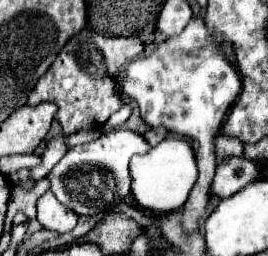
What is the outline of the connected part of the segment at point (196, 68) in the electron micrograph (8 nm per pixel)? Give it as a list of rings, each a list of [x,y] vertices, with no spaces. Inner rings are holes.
[[[193,18],[187,28],[159,44],[151,56],[141,56],[133,60],[121,74],[123,94],[129,96],[141,110],[141,118],[149,126],[165,126],[173,134],[197,140],[201,146],[197,150],[199,180],[193,186],[189,200],[183,206],[183,232],[193,234],[205,214],[207,202],[211,198],[211,182],[215,176],[215,136],[219,134],[221,122],[241,92],[239,74],[233,70],[219,44],[213,44],[215,36],[205,28],[205,22]]]

